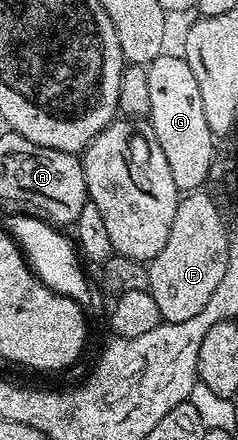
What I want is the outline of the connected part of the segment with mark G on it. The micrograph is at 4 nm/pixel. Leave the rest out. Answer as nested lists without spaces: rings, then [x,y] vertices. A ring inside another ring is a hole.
[[[159,55],[154,62],[147,64],[147,69],[152,110],[150,130],[158,145],[162,145],[162,153],[166,153],[177,192],[191,193],[207,184],[215,155],[210,125],[206,125],[206,113],[202,110],[198,81],[188,62],[178,56]]]

